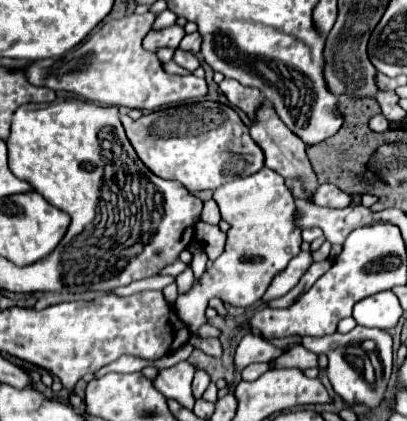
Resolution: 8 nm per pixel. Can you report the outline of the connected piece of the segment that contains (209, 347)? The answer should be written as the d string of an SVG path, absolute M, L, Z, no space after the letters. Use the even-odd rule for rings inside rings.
M192 335L190 345L194 345L196 349L202 349L204 353L208 353L212 357L220 357L222 355L222 343L220 343L220 339L198 339L196 335Z

